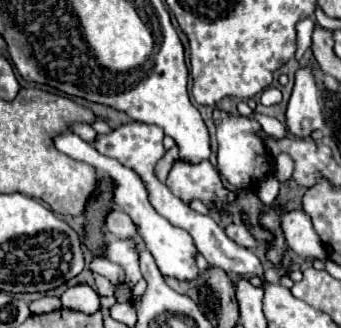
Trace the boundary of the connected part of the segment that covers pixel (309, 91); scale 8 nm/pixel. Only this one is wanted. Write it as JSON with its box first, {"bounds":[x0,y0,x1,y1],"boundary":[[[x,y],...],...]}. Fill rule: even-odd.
{"bounds":[287,66,325,138],"boundary":[[[305,66],[295,72],[295,86],[287,106],[287,128],[297,138],[309,136],[315,128],[325,128],[323,104],[319,100],[319,86],[313,68]]]}

